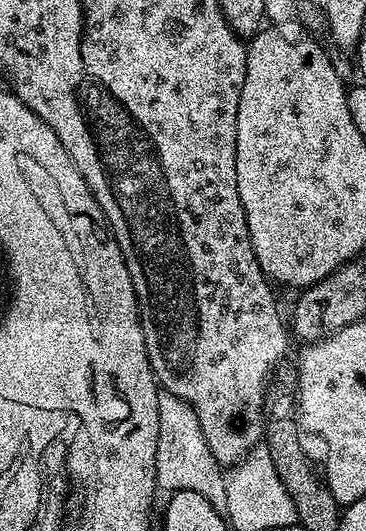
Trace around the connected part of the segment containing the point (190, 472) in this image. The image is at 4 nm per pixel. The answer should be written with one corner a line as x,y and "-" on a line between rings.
160,391
157,402
157,466
155,467
155,483
164,493
170,494
181,490
193,490
193,494
201,494
217,511
226,513
226,482
224,469
213,458
209,450
209,442
205,442
205,434
201,430
201,422
197,422
197,414
189,402
177,398
173,394

